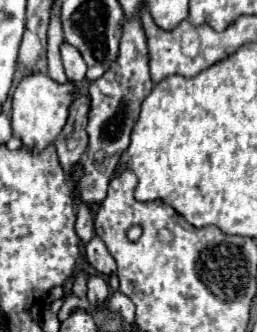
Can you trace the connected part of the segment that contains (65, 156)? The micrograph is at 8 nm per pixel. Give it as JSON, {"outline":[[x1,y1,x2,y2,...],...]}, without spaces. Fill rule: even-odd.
{"outline":[[78,96,72,102,64,132,60,132,60,136,54,142,60,164,66,174,72,172,72,168,82,160,88,148,86,124,88,124,88,96]]}

